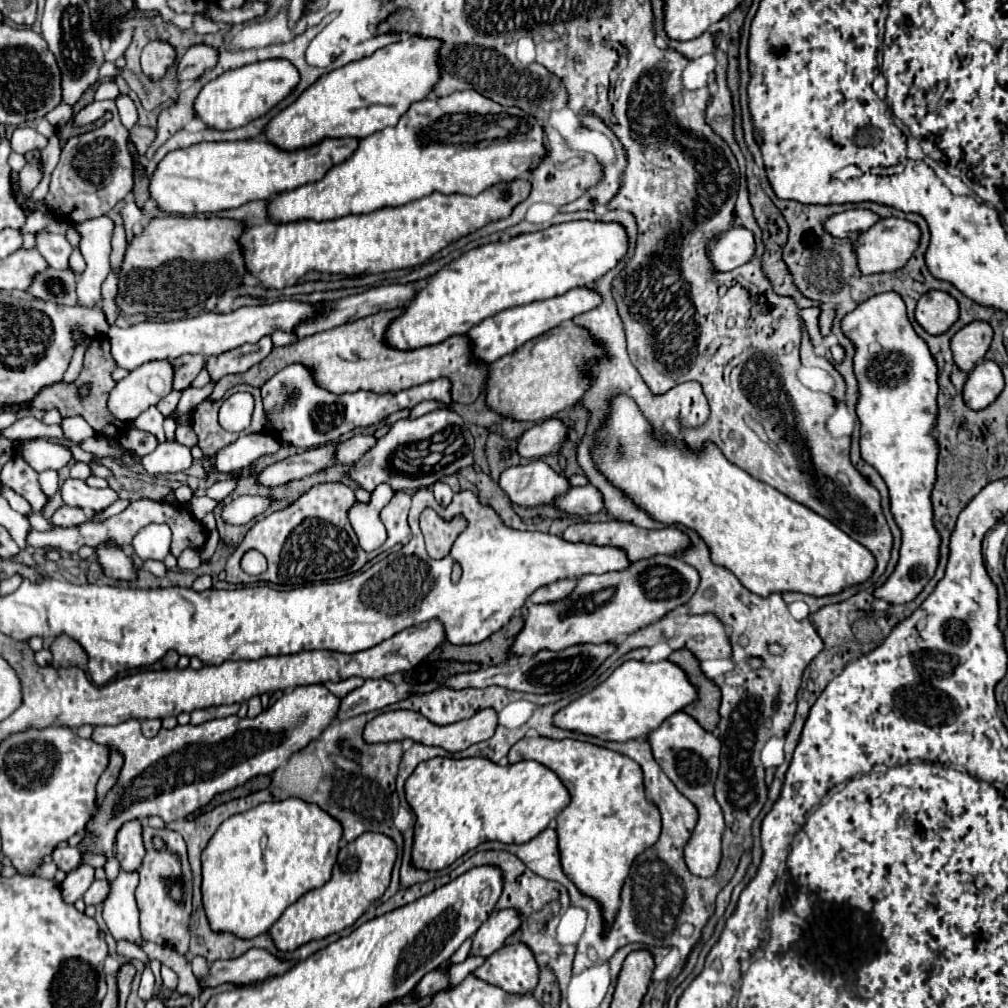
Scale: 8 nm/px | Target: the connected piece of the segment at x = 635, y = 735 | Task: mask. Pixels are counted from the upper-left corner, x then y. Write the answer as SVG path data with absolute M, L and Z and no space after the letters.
M625 661L593 691L559 709L553 717L553 725L559 729L593 735L603 741L645 739L649 731L657 729L669 715L689 705L695 697L695 687L685 677L685 671L675 663Z

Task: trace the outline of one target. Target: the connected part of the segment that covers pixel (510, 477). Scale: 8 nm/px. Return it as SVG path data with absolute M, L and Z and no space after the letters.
M531 461L527 465L505 469L499 477L499 487L515 505L539 507L551 505L553 499L571 485L545 461Z

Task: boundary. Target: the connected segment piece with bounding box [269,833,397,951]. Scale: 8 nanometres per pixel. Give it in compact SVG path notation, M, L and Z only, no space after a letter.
M363 833L355 841L347 843L339 851L331 881L319 889L305 893L297 903L289 905L281 919L271 927L269 935L273 937L275 947L279 951L295 951L313 939L323 939L327 935L343 931L345 927L351 927L389 887L395 859L397 847L393 839L383 833Z

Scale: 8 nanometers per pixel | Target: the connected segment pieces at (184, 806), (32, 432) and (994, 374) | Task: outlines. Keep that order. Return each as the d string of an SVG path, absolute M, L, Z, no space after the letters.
M323 685L297 687L283 693L283 697L255 719L239 719L237 715L213 719L203 725L177 725L175 729L161 729L153 739L143 737L139 721L129 719L113 727L95 727L93 741L117 749L123 755L123 767L113 789L105 795L93 817L85 825L85 835L79 843L81 853L103 855L107 879L119 873L113 845L115 835L125 821L147 819L151 815L163 817L171 823L205 807L215 795L247 783L251 777L269 775L285 767L291 753L301 751L311 739L319 737L333 721L339 709L339 699Z
M23 417L15 421L11 427L3 429L1 435L9 441L19 441L27 437L61 437L61 427L59 425L45 425L33 417Z
M981 361L975 365L963 387L963 401L973 411L991 405L1003 391L1003 373L995 361Z

